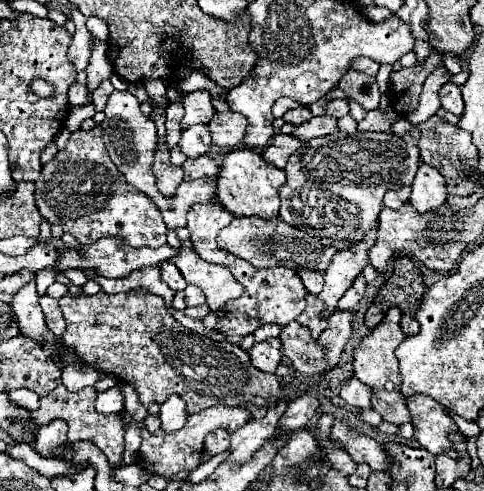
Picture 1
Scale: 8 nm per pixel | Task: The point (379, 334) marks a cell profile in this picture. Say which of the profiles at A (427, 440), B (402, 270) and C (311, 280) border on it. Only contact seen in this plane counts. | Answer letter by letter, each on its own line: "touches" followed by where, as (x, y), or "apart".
A: touches (408, 410)
B: touches (401, 319)
C: apart

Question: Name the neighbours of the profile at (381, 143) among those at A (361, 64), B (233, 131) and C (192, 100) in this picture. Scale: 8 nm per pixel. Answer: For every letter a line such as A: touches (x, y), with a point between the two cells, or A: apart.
A: apart
B: apart
C: apart

